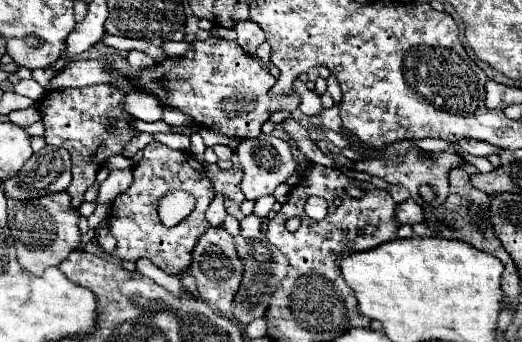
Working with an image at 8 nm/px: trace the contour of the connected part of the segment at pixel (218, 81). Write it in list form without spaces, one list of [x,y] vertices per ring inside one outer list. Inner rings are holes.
[[[209,37],[207,41],[193,41],[195,57],[193,59],[165,59],[151,69],[133,69],[127,59],[107,57],[95,61],[75,61],[69,63],[57,77],[51,79],[53,89],[65,87],[83,87],[109,83],[113,77],[131,79],[133,85],[145,93],[155,95],[163,105],[171,109],[183,111],[187,117],[195,119],[197,125],[223,133],[227,137],[253,139],[261,133],[261,125],[281,109],[295,111],[301,103],[297,93],[289,93],[283,97],[271,97],[269,89],[275,85],[275,77],[251,55],[247,55],[235,41],[225,41],[217,37]],[[111,63],[117,71],[107,73],[101,65]]]

